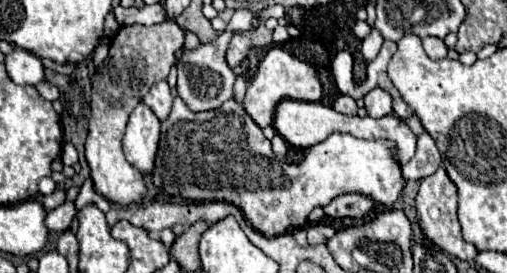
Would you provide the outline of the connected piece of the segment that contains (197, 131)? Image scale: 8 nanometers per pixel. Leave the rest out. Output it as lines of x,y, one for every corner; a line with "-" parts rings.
175,96
171,114
161,122
161,142
155,160
153,182
157,188
171,196
183,196
189,200
223,200
243,210
245,218
265,236
279,236
289,228
305,226
309,212
315,206
327,206
335,196
357,192
373,198
377,204
391,208
405,188
405,176
395,154
395,142
387,140
361,140
351,134
331,134
327,140
305,150
305,158
299,164
287,164
275,158
271,142
263,136
261,128
251,120
239,102
227,100
219,110
191,112
185,102

